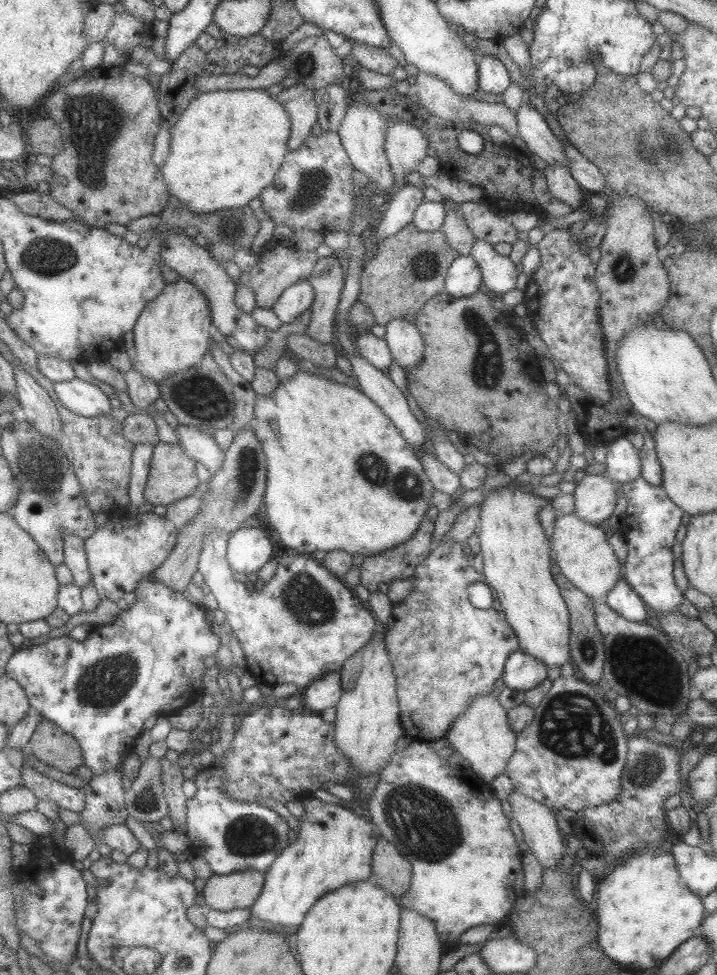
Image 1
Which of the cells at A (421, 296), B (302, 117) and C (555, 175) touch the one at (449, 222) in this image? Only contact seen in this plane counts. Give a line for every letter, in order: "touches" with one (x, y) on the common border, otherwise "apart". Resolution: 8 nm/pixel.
A: touches (447, 243)
B: apart
C: apart

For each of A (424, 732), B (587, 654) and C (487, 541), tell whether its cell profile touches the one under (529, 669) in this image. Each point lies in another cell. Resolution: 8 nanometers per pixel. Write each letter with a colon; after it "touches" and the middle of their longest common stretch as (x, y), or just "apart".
A: touches (505, 660)
B: apart
C: touches (533, 657)

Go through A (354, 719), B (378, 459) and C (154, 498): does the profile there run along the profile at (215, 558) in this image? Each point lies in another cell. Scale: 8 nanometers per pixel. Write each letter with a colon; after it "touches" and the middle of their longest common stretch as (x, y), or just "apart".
A: touches (360, 647)
B: touches (298, 552)
C: apart

